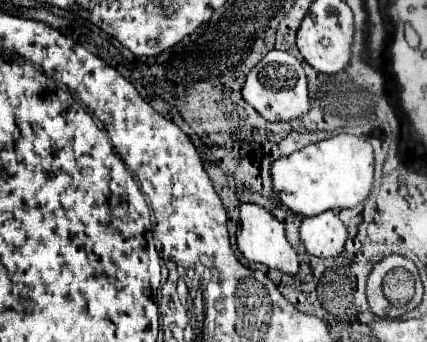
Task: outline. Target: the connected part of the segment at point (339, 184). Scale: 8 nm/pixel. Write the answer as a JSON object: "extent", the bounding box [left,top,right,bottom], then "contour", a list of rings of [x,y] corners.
{"extent":[272,134,374,216],"contour":[[[336,134],[328,140],[308,144],[290,156],[278,158],[272,168],[272,186],[278,200],[300,216],[318,216],[334,208],[354,208],[372,190],[374,152],[370,142],[352,134]]]}

